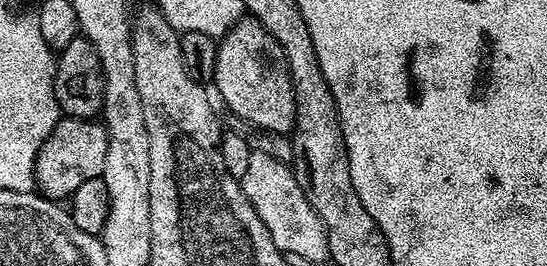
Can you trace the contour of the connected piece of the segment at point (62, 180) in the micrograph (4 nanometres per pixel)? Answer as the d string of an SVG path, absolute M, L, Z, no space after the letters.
M64 116L55 124L35 159L34 184L38 192L47 200L56 203L70 199L73 191L81 187L81 183L102 177L105 171L106 150L107 128L102 120Z

